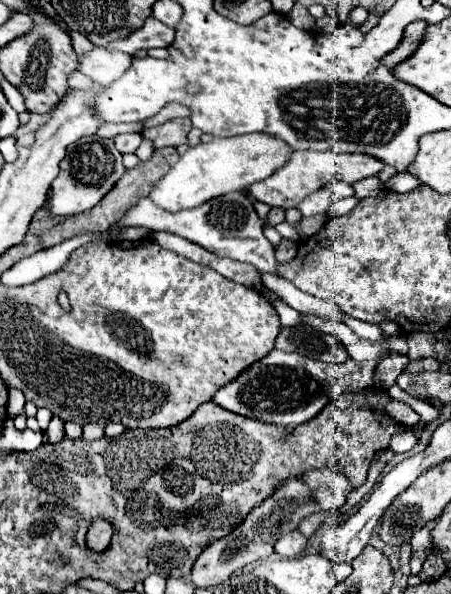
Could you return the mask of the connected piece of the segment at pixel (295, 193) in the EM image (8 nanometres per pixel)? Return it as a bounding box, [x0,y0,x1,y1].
[249,150,385,208]

